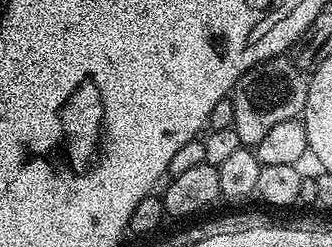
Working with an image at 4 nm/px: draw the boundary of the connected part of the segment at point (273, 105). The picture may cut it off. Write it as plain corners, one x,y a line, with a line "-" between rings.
288,54
276,55
274,59
264,59
263,62
254,65
247,73
243,73
243,77
239,77
236,87
231,92
233,128
235,133
239,133
242,144
250,149
256,148
257,143
263,141
263,136
274,125
279,125
279,121
291,121
298,118
307,105
308,92
309,80
306,72
302,71

